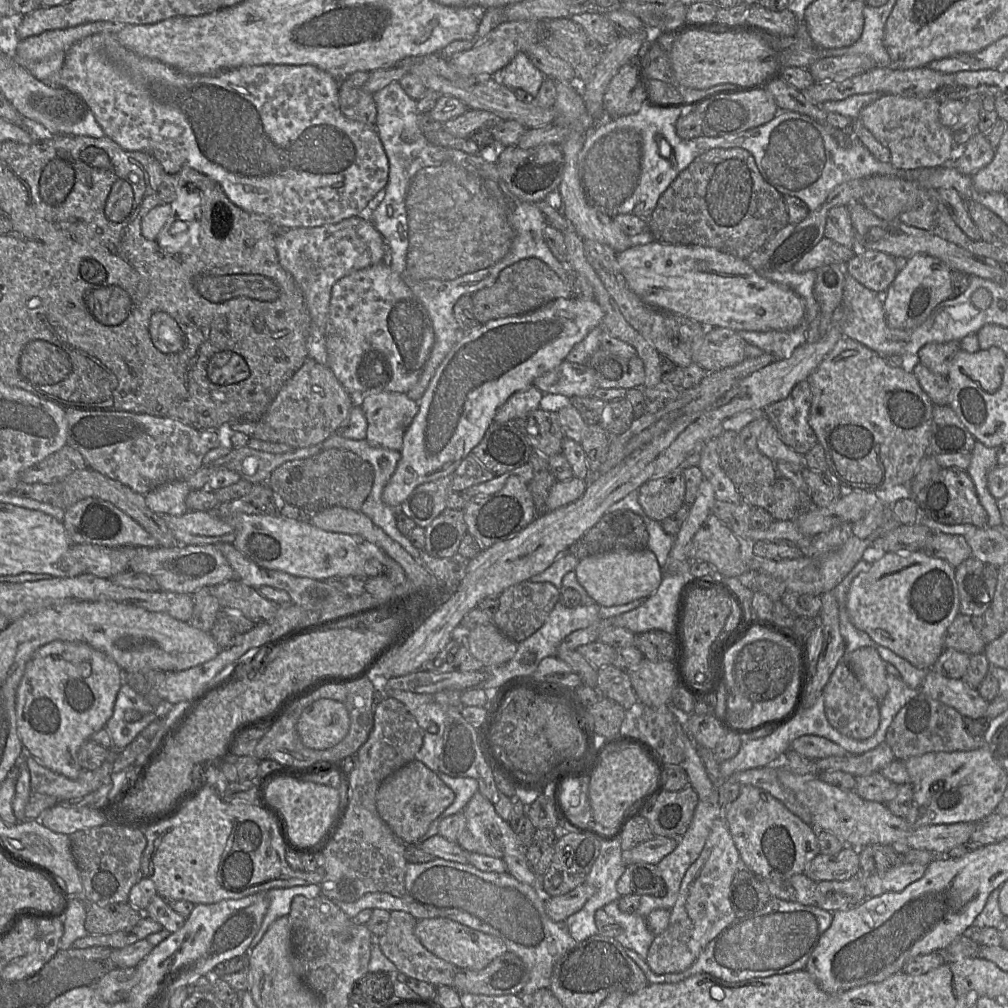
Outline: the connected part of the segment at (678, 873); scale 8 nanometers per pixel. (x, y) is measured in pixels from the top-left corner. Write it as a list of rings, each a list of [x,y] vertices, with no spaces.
[[[718,784],[712,794],[707,799],[699,800],[693,814],[691,823],[680,838],[676,848],[668,855],[666,855],[659,863],[656,864],[660,875],[666,884],[666,895],[662,897],[642,895],[640,897],[640,905],[636,913],[644,918],[648,916],[650,912],[656,909],[671,910],[674,906],[678,892],[681,886],[682,879],[690,867],[690,865],[696,861],[699,857],[705,842],[710,834],[714,821],[723,816],[723,806],[719,802]]]

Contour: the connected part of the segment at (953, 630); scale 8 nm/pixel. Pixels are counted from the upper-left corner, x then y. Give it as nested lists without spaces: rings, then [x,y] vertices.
[[[959,613],[948,627],[944,646],[969,656],[984,653],[986,643],[981,631],[984,624],[983,616],[967,616]]]

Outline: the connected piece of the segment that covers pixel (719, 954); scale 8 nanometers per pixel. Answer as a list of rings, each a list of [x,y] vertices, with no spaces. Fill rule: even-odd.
[[[772,897],[760,910],[743,917],[736,917],[729,926],[705,946],[694,963],[684,971],[656,974],[648,967],[650,972],[645,972],[645,976],[649,984],[678,983],[696,973],[707,973],[728,982],[740,982],[802,970],[806,967],[821,935],[830,927],[832,920],[832,912],[817,906],[803,905]]]

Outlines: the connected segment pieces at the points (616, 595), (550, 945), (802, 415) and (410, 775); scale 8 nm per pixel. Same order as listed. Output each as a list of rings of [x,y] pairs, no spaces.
[[[648,548],[641,551],[614,549],[587,556],[575,568],[578,582],[599,606],[624,605],[641,597],[651,596],[663,579],[663,568]]]
[[[435,858],[425,863],[407,864],[402,897],[375,892],[352,903],[334,903],[351,919],[364,909],[403,911],[417,920],[447,918],[496,936],[527,966],[529,980],[519,995],[528,999],[537,990],[550,987],[556,962],[577,945],[565,921],[555,922],[546,914],[545,899],[537,885],[521,883],[508,872],[483,872],[471,864]]]
[[[809,380],[796,384],[787,398],[770,404],[763,410],[763,414],[772,423],[780,439],[798,454],[804,456],[818,441],[815,432],[809,425],[809,412],[812,393]]]
[[[414,759],[388,776],[376,793],[376,808],[381,819],[406,845],[418,844],[430,825],[454,802],[454,792],[422,762]]]

